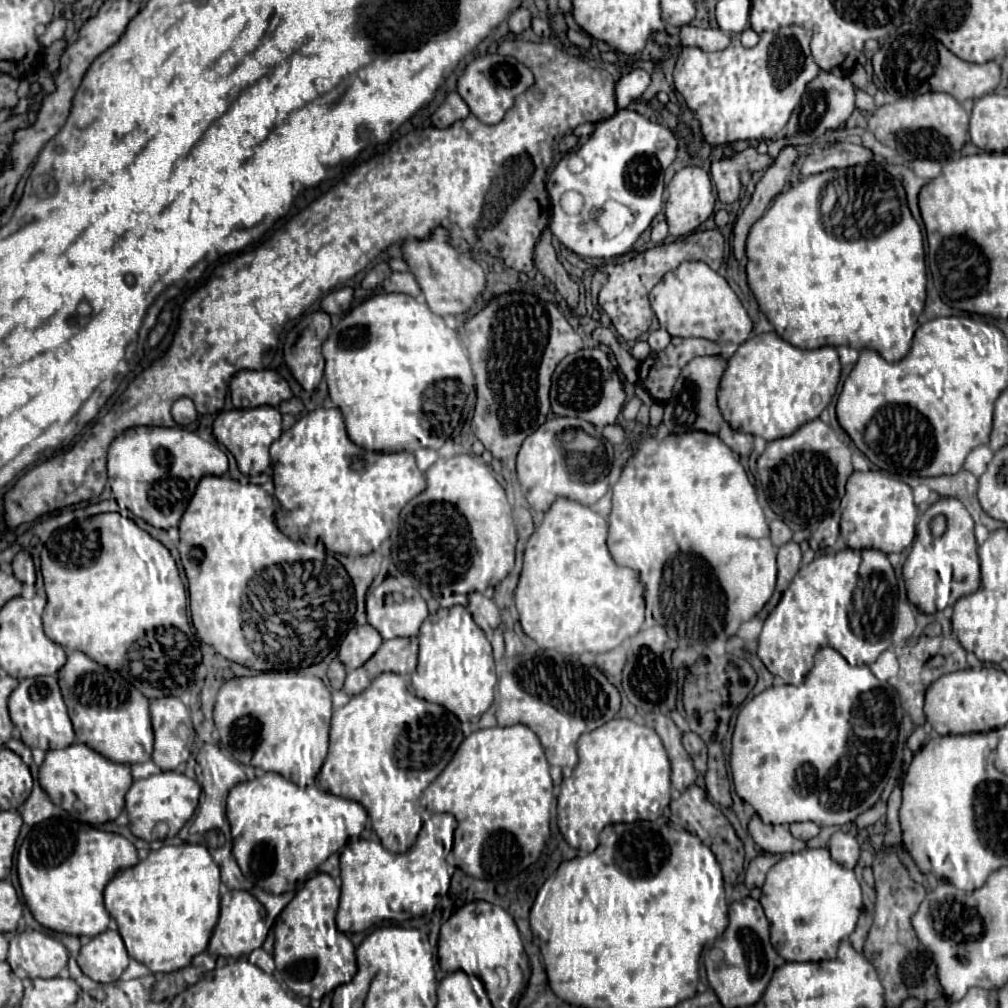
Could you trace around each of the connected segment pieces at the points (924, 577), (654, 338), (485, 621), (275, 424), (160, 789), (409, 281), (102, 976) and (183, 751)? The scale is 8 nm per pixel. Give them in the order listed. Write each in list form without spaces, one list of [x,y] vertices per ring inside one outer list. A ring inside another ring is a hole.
[[[943,497],[933,506],[929,506],[929,510],[921,516],[919,524],[929,528],[929,522],[937,514],[943,514],[946,518],[945,533],[941,537],[934,537],[932,534],[921,537],[917,534],[911,546],[911,554],[903,564],[903,580],[909,602],[915,604],[917,610],[923,614],[933,614],[953,606],[959,598],[975,592],[981,584],[975,526],[983,526],[983,524],[975,524],[975,520],[965,510],[965,506],[957,498],[951,497]],[[913,570],[919,570],[921,576],[913,574]]]
[[[659,328],[659,330],[655,330],[655,332],[651,332],[649,334],[649,346],[653,348],[653,350],[665,350],[665,346],[669,344],[669,340],[671,340],[671,336],[669,336],[669,332],[667,330],[663,330],[663,328]]]
[[[473,592],[469,594],[469,606],[467,610],[471,612],[473,620],[477,622],[477,626],[485,632],[485,634],[491,634],[493,630],[499,628],[499,608],[495,606],[495,602],[491,598],[485,598],[483,594],[479,592]]]
[[[259,406],[251,410],[227,410],[215,418],[213,434],[235,456],[237,466],[243,474],[257,476],[265,472],[271,464],[269,446],[281,436],[281,412],[273,406]]]
[[[159,772],[143,780],[135,780],[129,792],[125,794],[125,810],[129,816],[129,828],[137,838],[151,840],[151,832],[157,822],[167,822],[169,824],[169,838],[173,838],[185,822],[193,816],[197,802],[199,802],[201,788],[195,780],[187,778],[185,774],[179,772]]]
[[[393,272],[389,278],[385,278],[383,290],[385,292],[403,292],[413,298],[417,298],[421,294],[421,288],[411,272]]]
[[[105,930],[91,938],[79,952],[77,964],[95,982],[115,982],[129,966],[129,954],[117,930]]]
[[[177,696],[151,700],[149,708],[155,732],[153,762],[161,770],[177,770],[187,760],[187,746],[193,742],[191,712]]]

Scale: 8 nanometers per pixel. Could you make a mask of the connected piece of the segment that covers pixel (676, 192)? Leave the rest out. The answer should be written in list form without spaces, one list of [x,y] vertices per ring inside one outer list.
[[[687,166],[687,168],[679,170],[667,184],[667,190],[669,190],[669,196],[665,202],[665,216],[667,216],[667,224],[669,224],[669,234],[685,236],[685,234],[693,232],[697,226],[701,226],[713,214],[713,206],[715,206],[713,186],[711,186],[709,174],[703,168]]]

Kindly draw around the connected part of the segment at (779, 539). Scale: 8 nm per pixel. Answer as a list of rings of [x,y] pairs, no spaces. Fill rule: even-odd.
[[[771,520],[769,528],[771,528],[771,542],[775,546],[783,546],[783,544],[787,544],[791,540],[793,532],[789,530],[789,526],[783,520]]]

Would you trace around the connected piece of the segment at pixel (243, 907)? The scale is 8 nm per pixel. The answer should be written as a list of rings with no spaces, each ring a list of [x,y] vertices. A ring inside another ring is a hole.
[[[231,890],[221,896],[219,922],[211,934],[207,952],[211,956],[225,956],[225,958],[249,956],[255,948],[261,948],[268,931],[268,927],[265,926],[265,912],[263,912],[261,902],[245,890]]]

